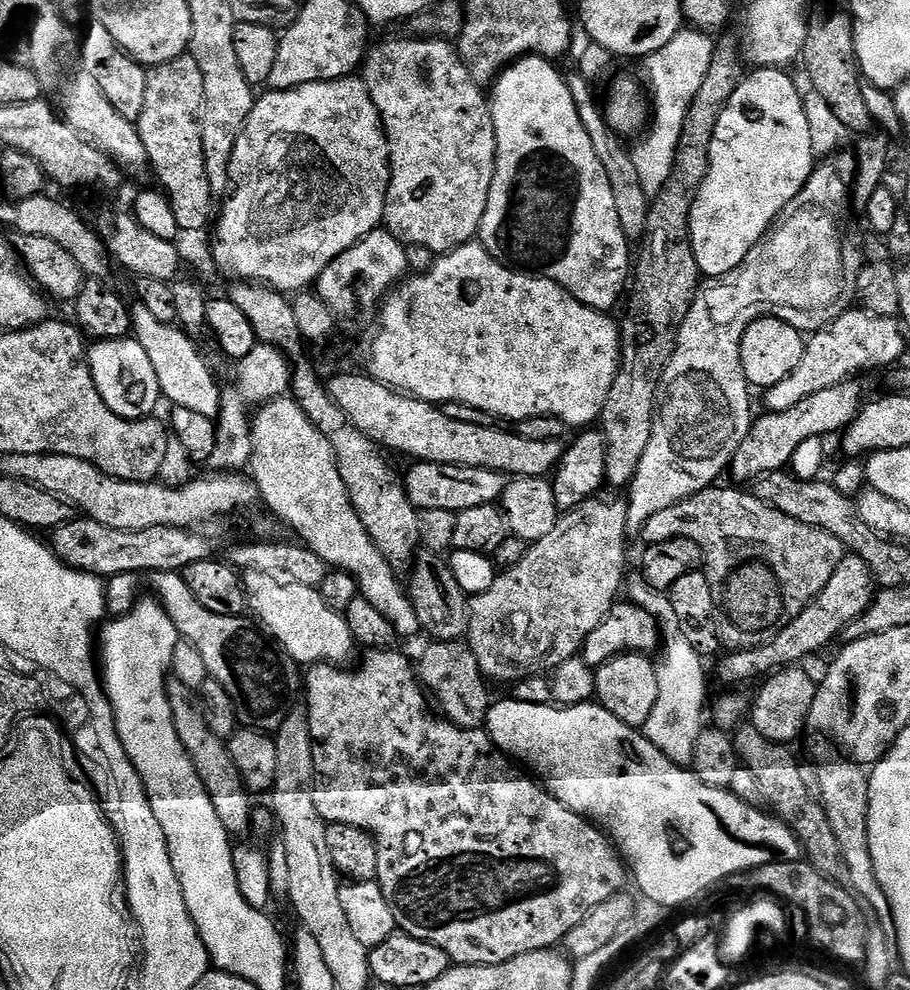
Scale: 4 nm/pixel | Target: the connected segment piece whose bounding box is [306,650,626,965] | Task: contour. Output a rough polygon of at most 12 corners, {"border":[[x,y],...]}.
{"border":[[411,664],[307,669],[314,806],[453,965],[625,887],[597,825]]}

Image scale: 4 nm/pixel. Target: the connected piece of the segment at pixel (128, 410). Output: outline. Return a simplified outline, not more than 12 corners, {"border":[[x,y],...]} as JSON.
{"border":[[135,338],[91,345],[102,402],[127,420],[153,415],[158,378]]}

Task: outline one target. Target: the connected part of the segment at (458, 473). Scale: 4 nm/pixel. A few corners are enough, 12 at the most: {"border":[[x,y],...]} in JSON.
{"border":[[413,463],[402,483],[417,510],[496,504],[509,477]]}

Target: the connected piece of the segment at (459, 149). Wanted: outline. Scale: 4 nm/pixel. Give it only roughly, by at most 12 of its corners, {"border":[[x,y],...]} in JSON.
{"border":[[388,40],[362,79],[388,139],[383,227],[473,243],[490,100],[447,40]]}

